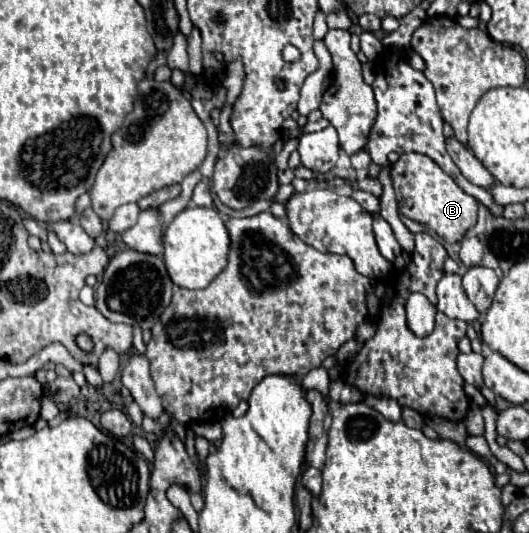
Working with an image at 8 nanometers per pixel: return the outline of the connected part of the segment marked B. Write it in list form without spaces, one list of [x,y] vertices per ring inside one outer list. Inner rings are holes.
[[[418,152],[400,154],[400,158],[390,166],[392,186],[398,200],[398,210],[410,220],[416,220],[444,238],[448,244],[460,242],[468,228],[476,224],[478,202],[466,194],[434,160]]]

